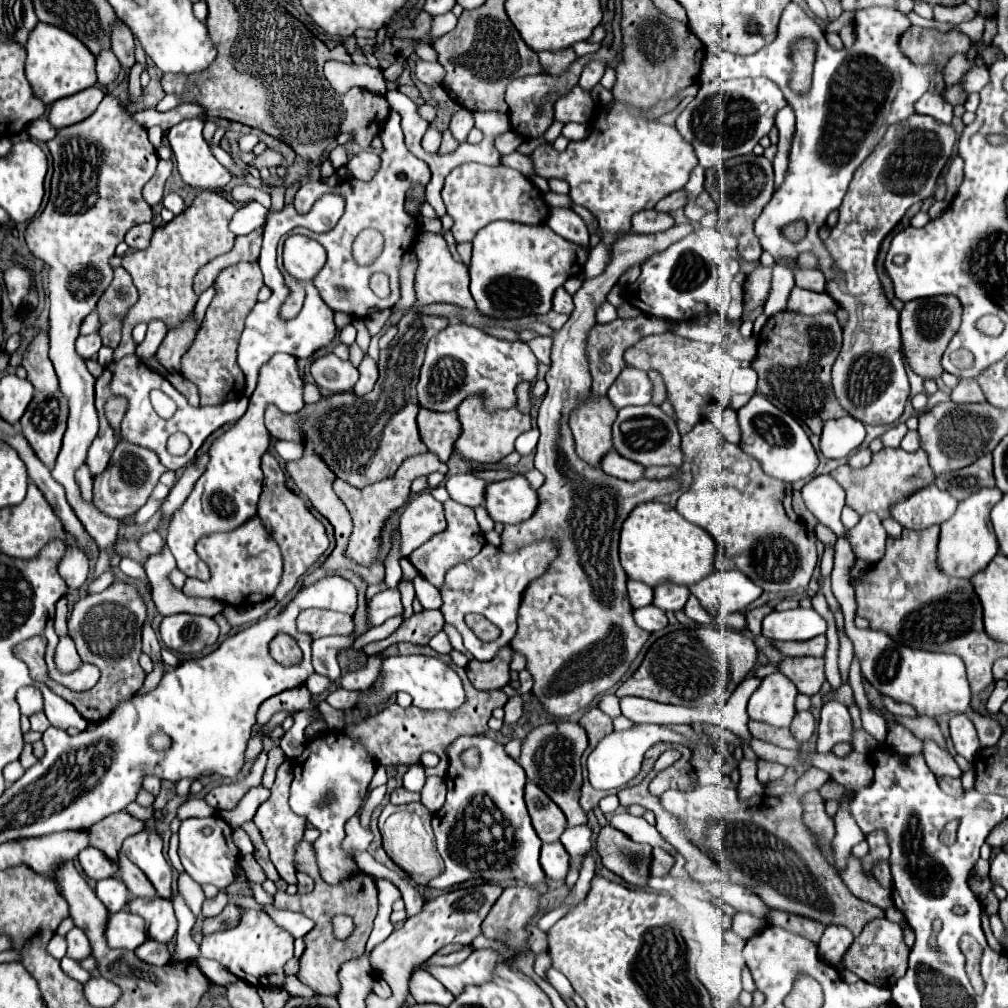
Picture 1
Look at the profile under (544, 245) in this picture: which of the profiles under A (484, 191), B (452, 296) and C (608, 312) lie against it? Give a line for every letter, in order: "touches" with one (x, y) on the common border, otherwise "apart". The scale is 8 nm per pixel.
A: touches (506, 220)
B: touches (469, 289)
C: apart

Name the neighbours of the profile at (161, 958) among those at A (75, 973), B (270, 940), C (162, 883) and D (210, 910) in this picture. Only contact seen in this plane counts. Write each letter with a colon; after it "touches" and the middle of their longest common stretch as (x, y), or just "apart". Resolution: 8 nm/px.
A: apart
B: apart
C: apart
D: apart

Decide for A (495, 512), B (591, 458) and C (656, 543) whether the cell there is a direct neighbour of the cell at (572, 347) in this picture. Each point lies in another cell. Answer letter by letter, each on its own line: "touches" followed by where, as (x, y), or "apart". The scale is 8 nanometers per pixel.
A: touches (531, 515)
B: touches (574, 438)
C: touches (620, 535)

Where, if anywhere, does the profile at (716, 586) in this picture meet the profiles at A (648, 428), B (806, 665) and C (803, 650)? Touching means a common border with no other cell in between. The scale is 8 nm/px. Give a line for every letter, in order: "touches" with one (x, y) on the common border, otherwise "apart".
A: apart
B: apart
C: apart

